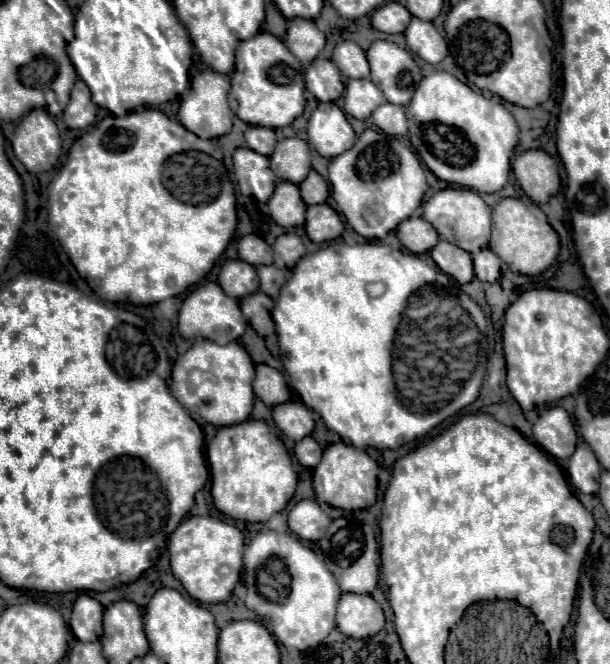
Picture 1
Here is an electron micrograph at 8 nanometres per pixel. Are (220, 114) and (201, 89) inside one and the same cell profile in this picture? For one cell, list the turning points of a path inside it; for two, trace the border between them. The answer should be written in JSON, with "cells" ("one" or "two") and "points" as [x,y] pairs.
{"cells":"one","points":[[216,100]]}

